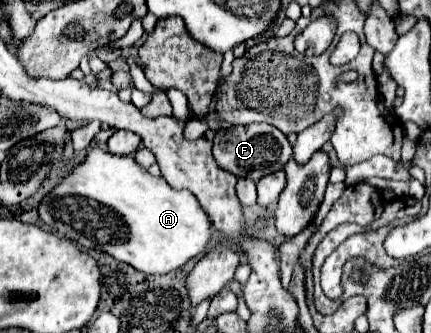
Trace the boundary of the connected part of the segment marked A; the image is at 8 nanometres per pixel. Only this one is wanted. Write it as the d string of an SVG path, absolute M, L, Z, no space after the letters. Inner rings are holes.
M99 148L89 150L85 162L73 168L73 172L41 200L39 216L43 224L63 238L69 238L87 250L105 252L143 274L169 274L191 258L203 256L211 242L211 220L191 192L171 188L163 178L151 176L131 156L115 156Z

